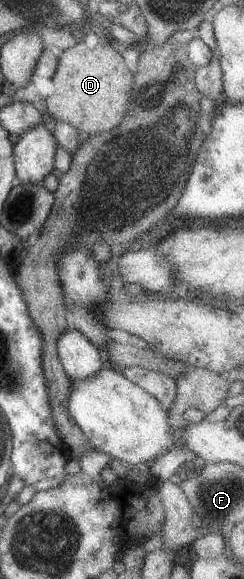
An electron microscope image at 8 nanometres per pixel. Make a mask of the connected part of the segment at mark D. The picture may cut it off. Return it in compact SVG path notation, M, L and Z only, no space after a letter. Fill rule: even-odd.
M83 41L64 49L57 60L57 67L53 77L50 77L54 85L52 97L45 100L44 108L55 120L59 120L74 127L78 133L86 133L89 136L97 135L113 129L121 123L123 115L129 109L131 90L133 89L134 75L127 69L121 55L113 49L111 43L100 41L93 49L85 46Z

